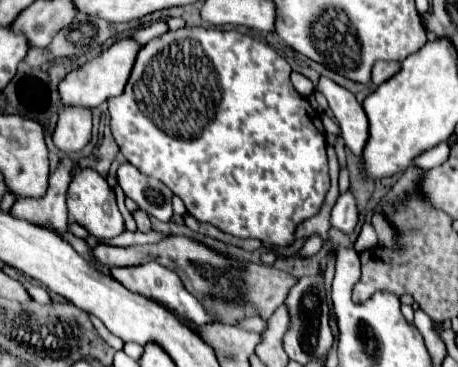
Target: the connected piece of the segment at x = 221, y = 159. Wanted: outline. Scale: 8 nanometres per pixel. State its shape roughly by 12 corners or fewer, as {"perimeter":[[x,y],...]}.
{"perimeter":[[169,30],[107,100],[199,222],[291,246],[325,128],[271,46]]}

